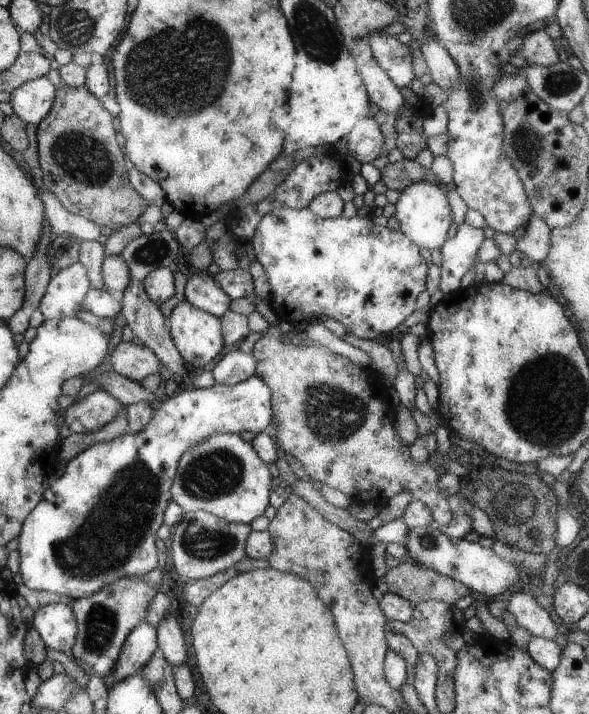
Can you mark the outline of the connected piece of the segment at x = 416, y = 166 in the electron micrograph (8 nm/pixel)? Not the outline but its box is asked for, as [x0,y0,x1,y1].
[381,157,438,192]

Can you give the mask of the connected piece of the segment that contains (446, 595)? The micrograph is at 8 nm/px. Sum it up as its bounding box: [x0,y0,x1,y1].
[382,558,473,606]

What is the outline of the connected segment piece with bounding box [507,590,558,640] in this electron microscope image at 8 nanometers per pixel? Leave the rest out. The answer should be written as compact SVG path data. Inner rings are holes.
M518 590L510 594L507 601L507 610L518 625L532 632L534 637L554 640L558 630L556 620L535 602L532 594Z

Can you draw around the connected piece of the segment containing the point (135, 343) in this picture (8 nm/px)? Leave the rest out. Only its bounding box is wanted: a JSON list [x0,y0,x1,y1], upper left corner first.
[111,339,167,383]

